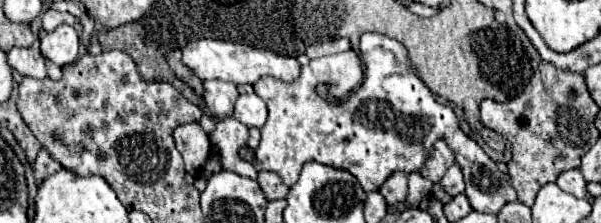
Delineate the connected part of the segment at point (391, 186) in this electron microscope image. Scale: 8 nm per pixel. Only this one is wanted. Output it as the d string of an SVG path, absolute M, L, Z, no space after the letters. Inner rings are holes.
M393 173L379 189L379 193L385 197L389 207L401 207L407 201L407 175L405 173Z

